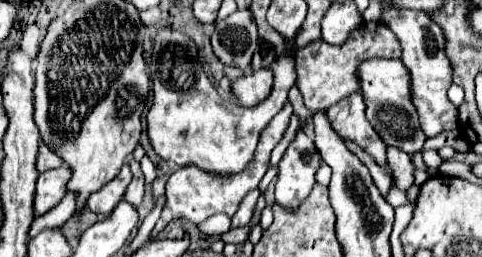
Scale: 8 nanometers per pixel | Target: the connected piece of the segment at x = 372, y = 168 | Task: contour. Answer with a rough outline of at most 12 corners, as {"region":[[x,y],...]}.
{"region":[[345,141],[355,153],[369,169],[375,187],[387,197],[389,175],[353,141]]}

